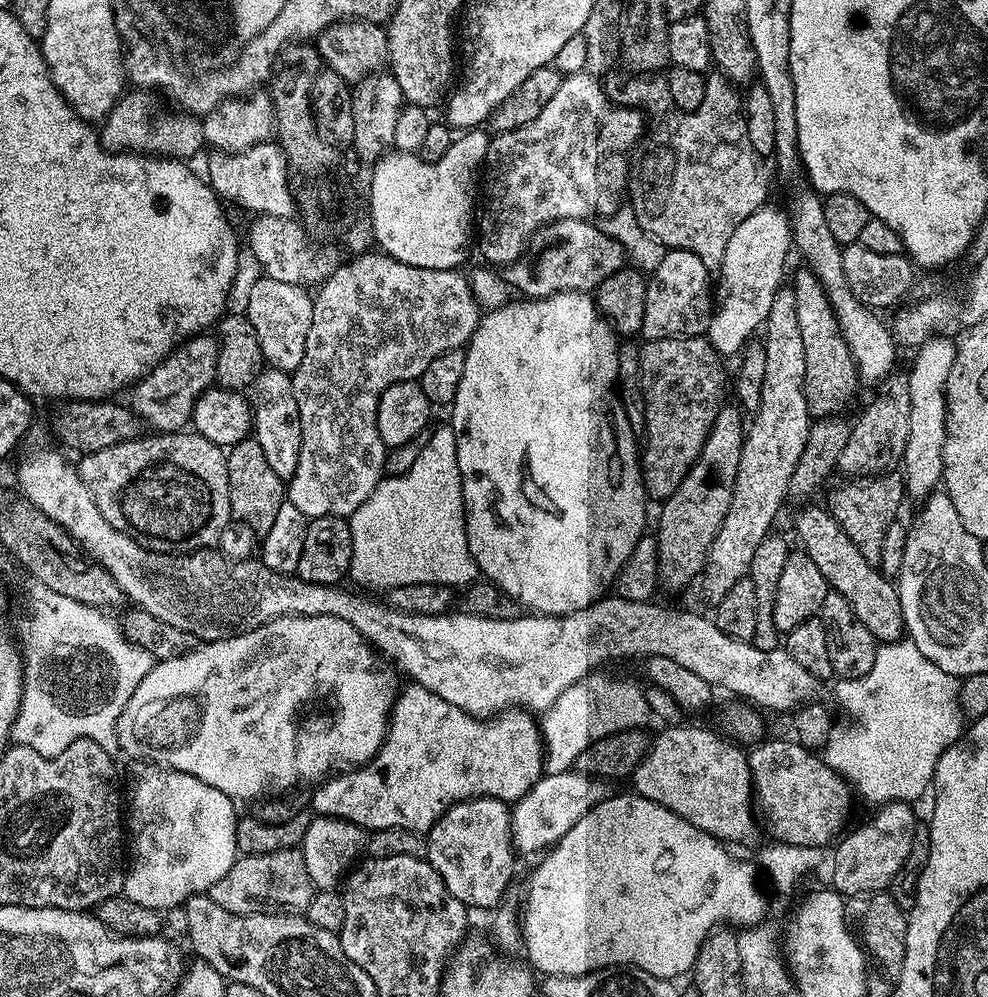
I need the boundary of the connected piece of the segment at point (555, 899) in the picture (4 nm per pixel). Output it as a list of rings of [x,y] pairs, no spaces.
[[[613,794],[598,806],[594,806],[570,830],[563,838],[552,845],[543,853],[540,865],[532,872],[528,880],[526,891],[523,893],[522,927],[523,927],[523,951],[528,951],[527,963],[537,973],[544,976],[585,976],[587,972],[597,972],[600,968],[613,966],[627,966],[641,968],[646,974],[654,974],[663,980],[675,981],[676,976],[691,973],[692,967],[700,953],[700,947],[704,945],[705,938],[711,932],[717,931],[718,926],[749,926],[757,925],[765,919],[764,916],[764,892],[756,881],[757,865],[747,864],[744,860],[735,860],[727,852],[725,845],[704,832],[698,826],[694,826],[686,818],[674,814],[666,806],[658,802],[650,802],[650,798],[629,794],[619,796]]]

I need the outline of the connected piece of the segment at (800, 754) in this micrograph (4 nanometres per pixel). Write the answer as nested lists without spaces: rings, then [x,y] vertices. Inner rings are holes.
[[[768,738],[757,743],[751,751],[747,758],[752,772],[754,804],[763,827],[765,824],[773,836],[772,840],[821,849],[828,843],[831,845],[832,836],[839,837],[845,831],[844,823],[852,812],[854,792],[848,781],[825,764],[819,755],[792,738]]]

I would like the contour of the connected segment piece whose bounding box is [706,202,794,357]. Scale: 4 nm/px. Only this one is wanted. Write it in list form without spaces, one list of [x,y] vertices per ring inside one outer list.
[[[772,202],[765,203],[764,207],[754,210],[734,234],[730,234],[730,242],[726,242],[726,254],[722,254],[722,262],[718,269],[720,288],[718,284],[718,303],[715,305],[706,339],[712,348],[721,357],[735,357],[749,340],[753,339],[763,329],[770,306],[774,303],[774,294],[781,288],[784,278],[784,263],[788,260],[788,251],[793,251],[792,226],[787,211],[775,208]]]

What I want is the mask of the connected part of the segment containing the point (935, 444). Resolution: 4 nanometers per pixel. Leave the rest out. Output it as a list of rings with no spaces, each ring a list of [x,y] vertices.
[[[928,338],[906,375],[910,386],[910,434],[906,442],[902,475],[909,497],[927,498],[937,491],[944,474],[944,447],[946,446],[946,378],[954,366],[956,344],[948,340]]]

